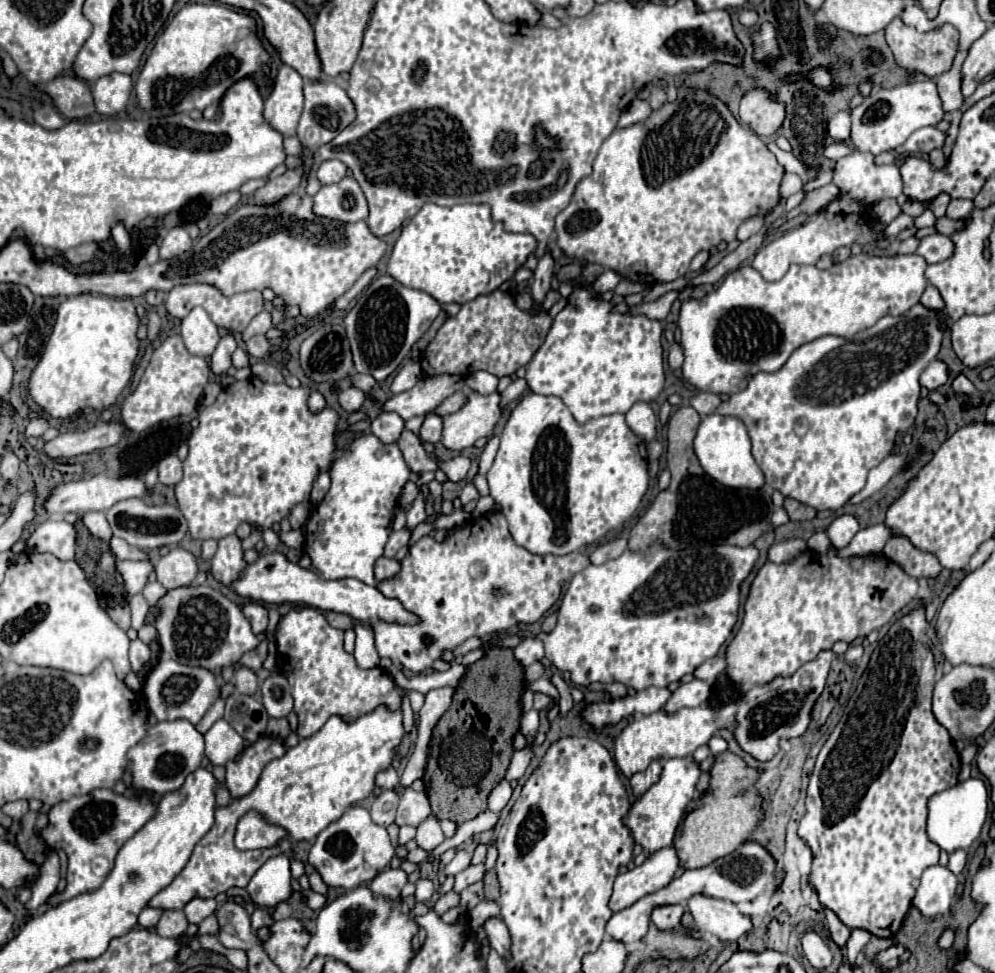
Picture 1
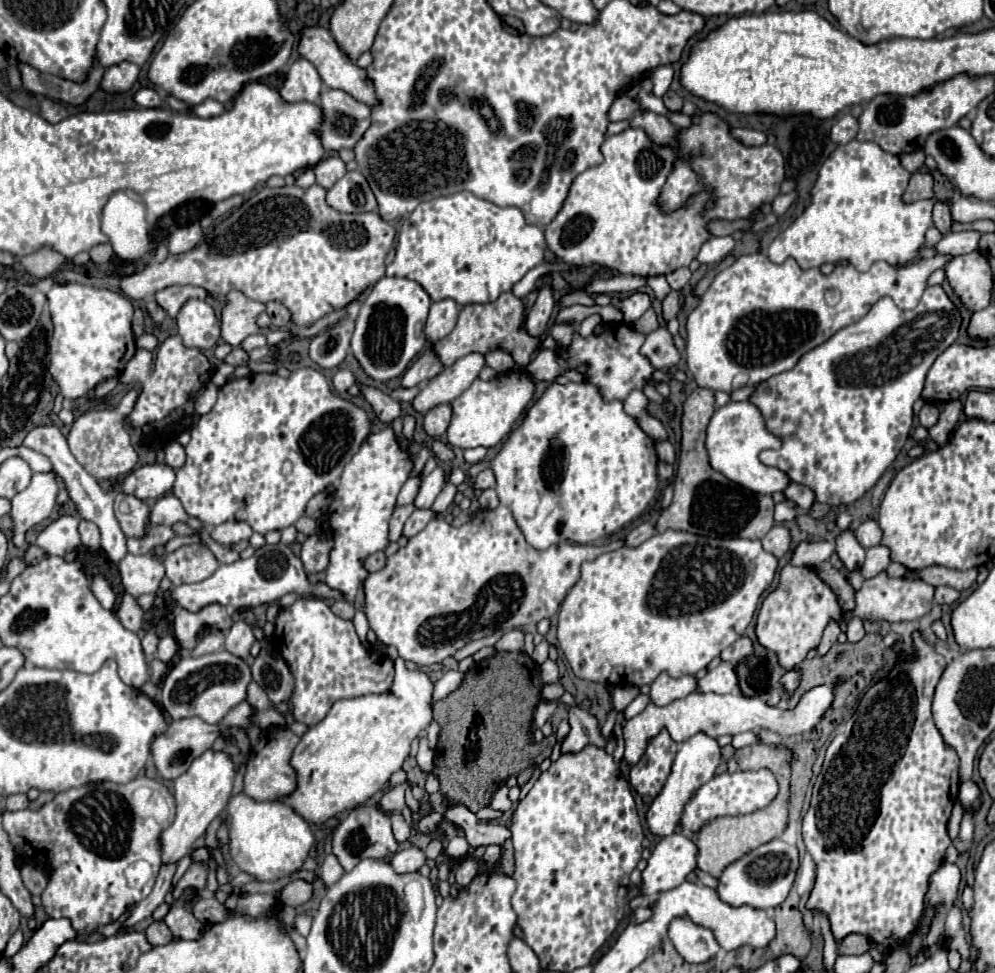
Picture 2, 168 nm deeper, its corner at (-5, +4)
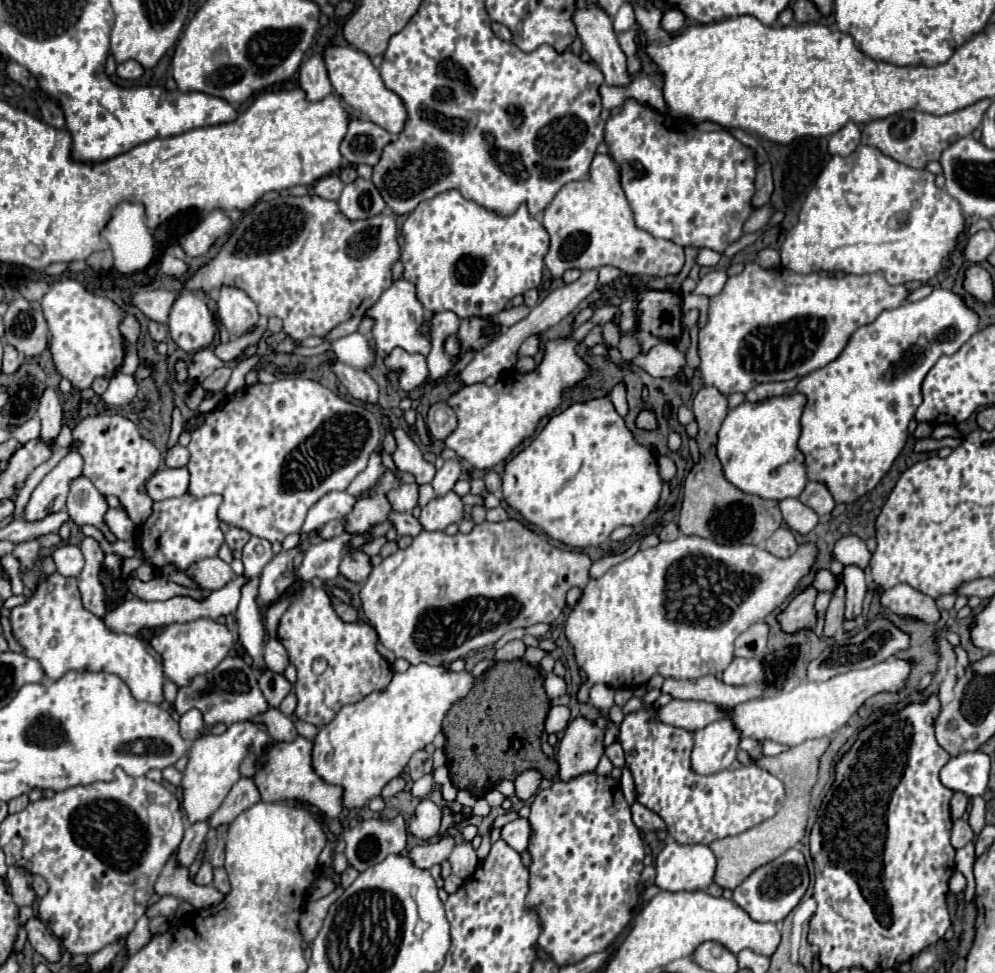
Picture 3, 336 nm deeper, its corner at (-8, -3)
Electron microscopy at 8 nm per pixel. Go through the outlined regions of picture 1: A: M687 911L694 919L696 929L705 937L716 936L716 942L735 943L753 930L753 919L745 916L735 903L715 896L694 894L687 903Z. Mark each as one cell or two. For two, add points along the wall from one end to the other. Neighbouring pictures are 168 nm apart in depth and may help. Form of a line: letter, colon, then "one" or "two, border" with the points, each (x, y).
A: one

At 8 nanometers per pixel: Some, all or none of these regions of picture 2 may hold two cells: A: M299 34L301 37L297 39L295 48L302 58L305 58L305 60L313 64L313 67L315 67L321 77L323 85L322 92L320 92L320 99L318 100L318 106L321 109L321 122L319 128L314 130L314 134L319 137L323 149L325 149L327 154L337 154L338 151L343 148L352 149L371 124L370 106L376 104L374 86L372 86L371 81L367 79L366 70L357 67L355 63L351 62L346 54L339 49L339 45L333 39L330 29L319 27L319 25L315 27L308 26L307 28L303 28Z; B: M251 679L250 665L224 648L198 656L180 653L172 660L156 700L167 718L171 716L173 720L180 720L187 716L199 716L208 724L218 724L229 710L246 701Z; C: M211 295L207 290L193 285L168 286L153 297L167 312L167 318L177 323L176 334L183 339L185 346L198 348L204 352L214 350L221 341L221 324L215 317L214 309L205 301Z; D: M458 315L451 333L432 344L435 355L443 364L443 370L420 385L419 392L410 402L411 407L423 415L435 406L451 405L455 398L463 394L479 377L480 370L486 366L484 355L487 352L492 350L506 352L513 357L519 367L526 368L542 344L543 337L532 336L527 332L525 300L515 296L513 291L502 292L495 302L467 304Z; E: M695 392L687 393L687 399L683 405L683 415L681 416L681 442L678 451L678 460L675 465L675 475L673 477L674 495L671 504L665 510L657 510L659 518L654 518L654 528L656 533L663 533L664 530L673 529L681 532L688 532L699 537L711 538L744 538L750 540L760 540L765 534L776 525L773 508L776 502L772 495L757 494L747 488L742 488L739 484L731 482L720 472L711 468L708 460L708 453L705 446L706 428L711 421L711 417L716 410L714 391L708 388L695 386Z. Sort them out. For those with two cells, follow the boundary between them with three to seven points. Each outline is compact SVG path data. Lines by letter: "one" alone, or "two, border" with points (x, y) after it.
A: two, border (323, 88), (328, 86), (342, 89), (369, 107)
B: one
C: two, border (204, 301), (193, 297), (178, 311), (174, 321)
D: two, border (483, 355), (478, 352), (468, 353), (451, 365), (444, 367)
E: one

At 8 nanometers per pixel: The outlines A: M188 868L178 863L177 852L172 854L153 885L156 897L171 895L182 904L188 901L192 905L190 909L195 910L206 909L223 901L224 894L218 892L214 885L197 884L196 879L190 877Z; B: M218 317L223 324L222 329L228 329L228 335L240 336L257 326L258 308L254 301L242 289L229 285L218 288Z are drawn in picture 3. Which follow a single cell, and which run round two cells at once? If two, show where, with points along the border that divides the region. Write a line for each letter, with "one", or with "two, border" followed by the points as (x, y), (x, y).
A: one
B: one

